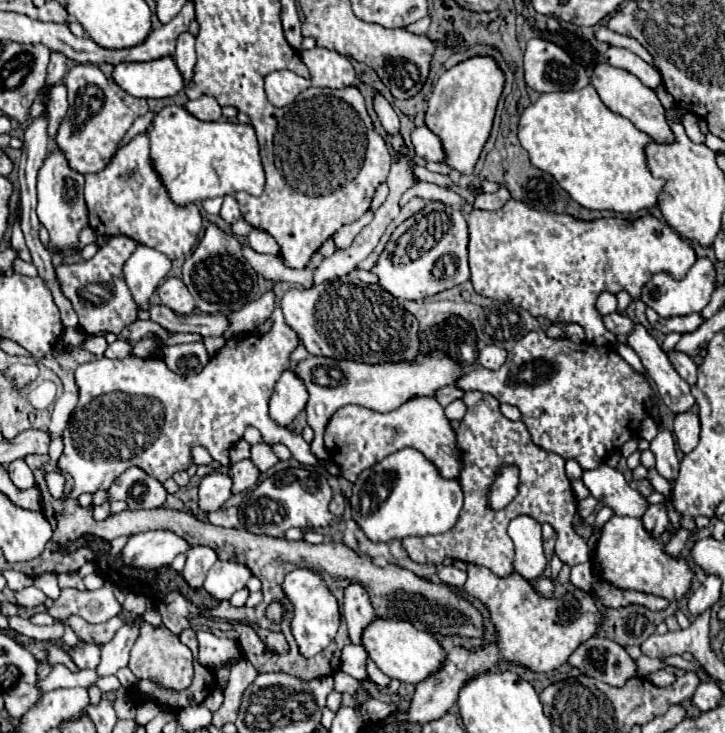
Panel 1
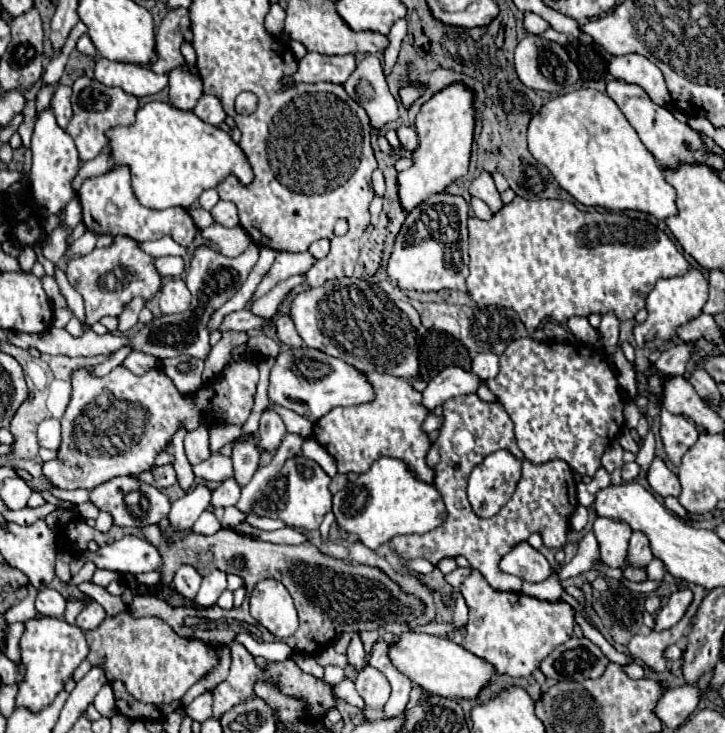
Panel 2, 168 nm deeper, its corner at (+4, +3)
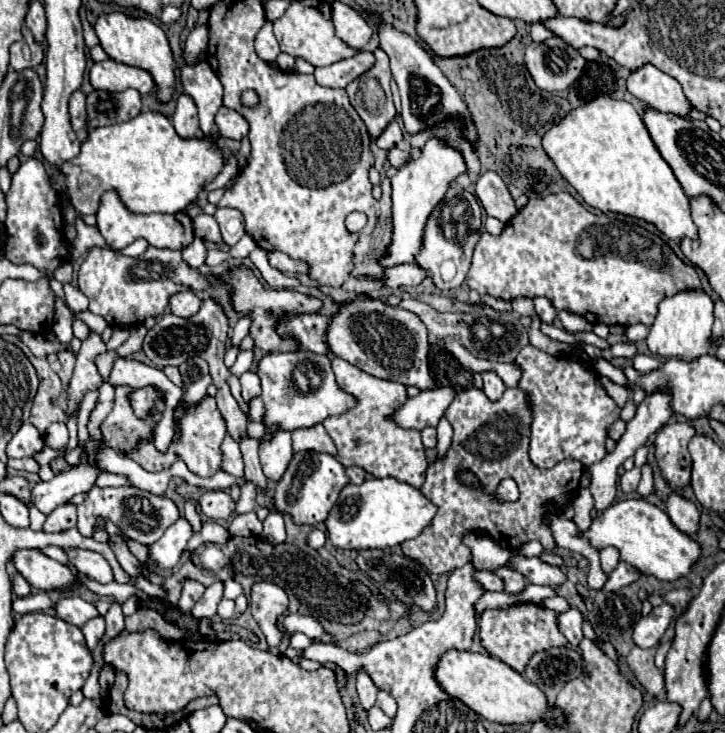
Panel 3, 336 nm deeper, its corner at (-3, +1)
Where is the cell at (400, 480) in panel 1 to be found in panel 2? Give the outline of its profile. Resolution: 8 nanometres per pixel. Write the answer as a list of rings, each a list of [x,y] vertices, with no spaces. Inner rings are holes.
[[[380,458],[368,472],[334,494],[334,514],[344,532],[356,534],[360,542],[376,550],[398,534],[424,534],[438,528],[446,520],[446,506],[436,486],[418,480],[404,460]]]

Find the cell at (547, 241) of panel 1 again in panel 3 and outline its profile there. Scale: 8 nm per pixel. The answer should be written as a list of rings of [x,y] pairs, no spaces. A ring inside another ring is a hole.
[[[569,192],[529,200],[527,206],[505,224],[503,234],[497,238],[483,232],[473,252],[467,284],[471,290],[477,290],[479,296],[489,294],[503,300],[513,300],[519,296],[547,296],[557,312],[567,310],[583,316],[589,324],[597,324],[599,320],[607,326],[651,326],[663,298],[683,290],[699,290],[701,286],[695,268],[681,262],[657,234],[651,234],[637,224],[609,220],[605,214],[593,214],[585,210]]]

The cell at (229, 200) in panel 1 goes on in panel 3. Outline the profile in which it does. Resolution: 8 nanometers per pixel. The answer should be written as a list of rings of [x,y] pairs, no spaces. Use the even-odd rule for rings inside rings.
[[[219,208],[215,212],[215,220],[219,222],[221,236],[223,236],[225,244],[233,246],[235,242],[239,242],[245,236],[245,226],[243,226],[241,214],[237,210],[233,210],[233,208]]]

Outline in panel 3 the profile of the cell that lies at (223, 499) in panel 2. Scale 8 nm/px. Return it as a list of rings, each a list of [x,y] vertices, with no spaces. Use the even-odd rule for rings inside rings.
[[[211,490],[211,492],[203,492],[199,496],[199,510],[203,516],[211,518],[211,520],[219,520],[219,518],[227,518],[229,514],[233,514],[235,502],[231,500],[231,496],[223,490]]]

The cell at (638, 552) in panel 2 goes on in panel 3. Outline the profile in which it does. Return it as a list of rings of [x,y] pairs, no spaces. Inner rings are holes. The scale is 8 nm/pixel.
[[[619,562],[619,566],[609,574],[609,578],[607,578],[607,582],[605,582],[605,586],[601,590],[603,592],[615,592],[615,590],[635,582],[639,576],[641,576],[641,572],[637,572],[631,564]]]

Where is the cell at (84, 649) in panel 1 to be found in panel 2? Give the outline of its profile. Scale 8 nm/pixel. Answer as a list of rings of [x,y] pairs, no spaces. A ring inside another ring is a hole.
[[[40,618],[28,620],[26,632],[20,638],[22,662],[26,666],[26,678],[18,688],[16,706],[26,706],[30,710],[40,710],[48,706],[54,696],[64,688],[64,682],[72,676],[74,668],[88,656],[90,648],[86,644],[84,632],[78,626],[72,626],[60,618]]]

